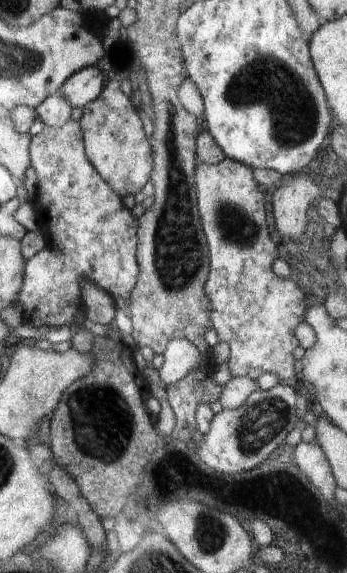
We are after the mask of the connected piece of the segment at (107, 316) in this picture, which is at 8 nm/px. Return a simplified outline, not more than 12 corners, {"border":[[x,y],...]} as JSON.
{"border":[[82,280],[82,303],[88,320],[113,322],[117,300]]}

